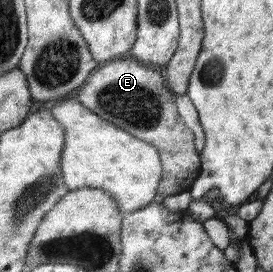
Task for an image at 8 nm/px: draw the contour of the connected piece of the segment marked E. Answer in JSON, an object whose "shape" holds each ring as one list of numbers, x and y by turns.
{"shape":[[124,57,113,60,111,63,99,65,79,88,79,93,73,95,79,103,82,103,89,111,99,117,125,129,127,133,149,142,159,152,162,163,161,179,157,188,159,195,175,195,187,191,198,176,201,167,200,154,194,146,195,136,191,129,179,116,175,105,175,95,166,85,164,77,158,67,145,65,137,60,129,60]]}

